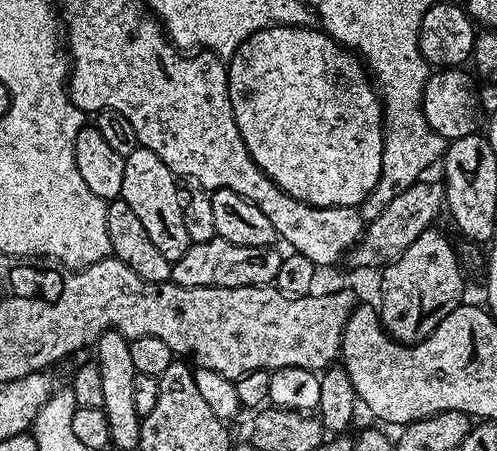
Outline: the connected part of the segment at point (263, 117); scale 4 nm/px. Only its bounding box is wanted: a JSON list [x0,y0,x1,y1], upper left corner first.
[227,25,385,207]

